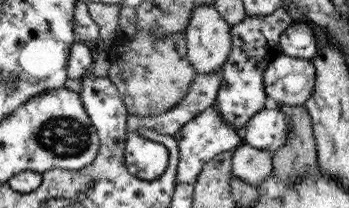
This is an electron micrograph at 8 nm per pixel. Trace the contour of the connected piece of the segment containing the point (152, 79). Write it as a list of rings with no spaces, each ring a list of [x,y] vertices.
[[[137,26],[134,38],[128,38],[124,52],[111,58],[108,78],[118,88],[127,113],[136,117],[158,116],[180,104],[198,75],[187,56],[185,33],[155,37],[152,31]]]

